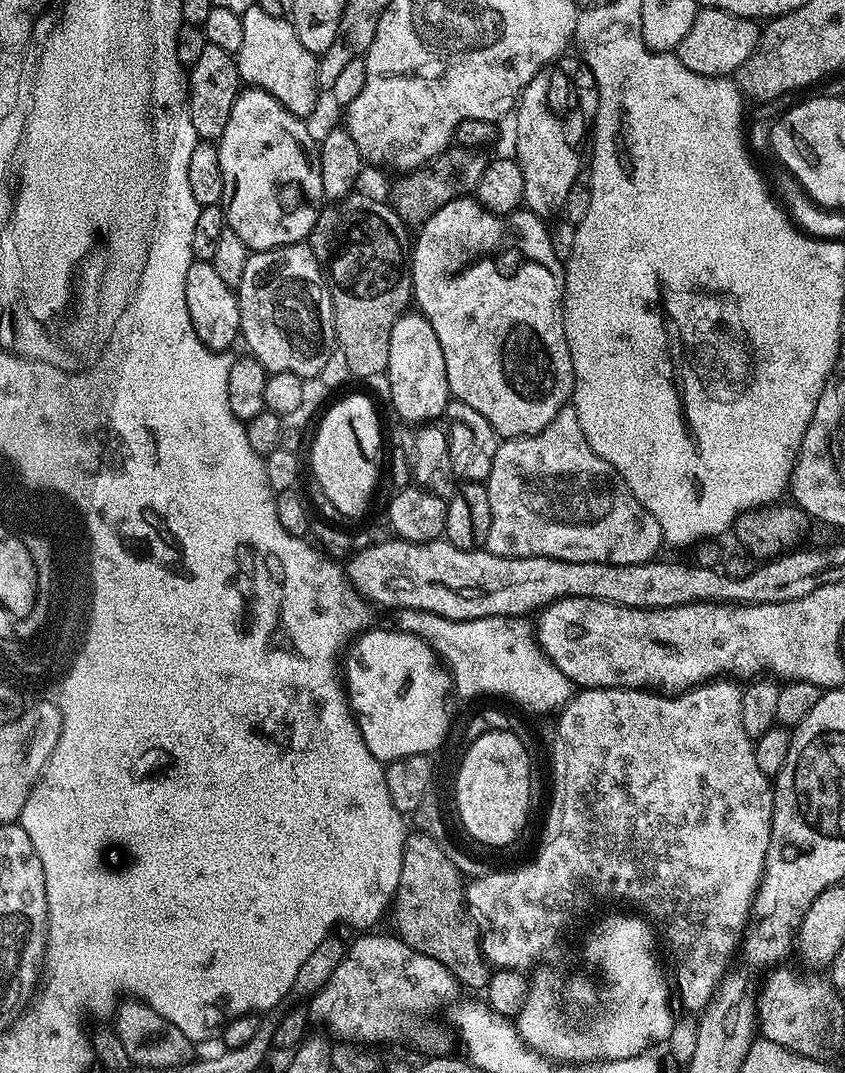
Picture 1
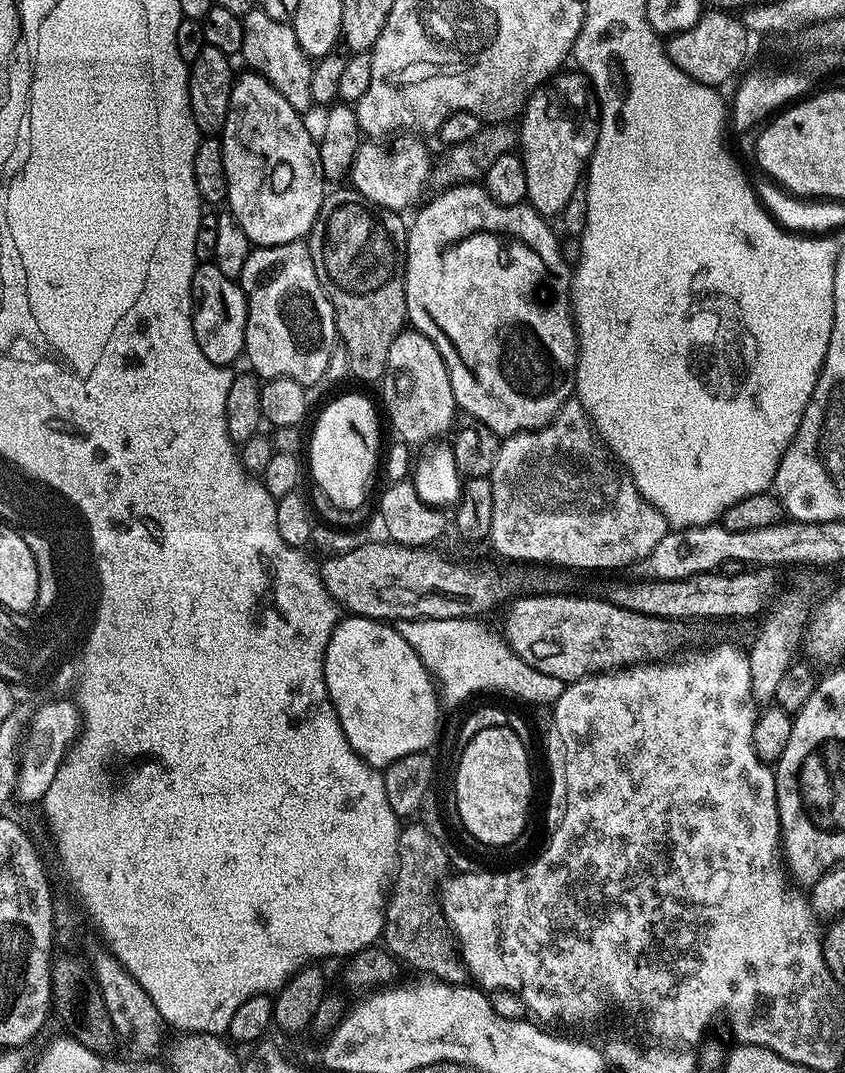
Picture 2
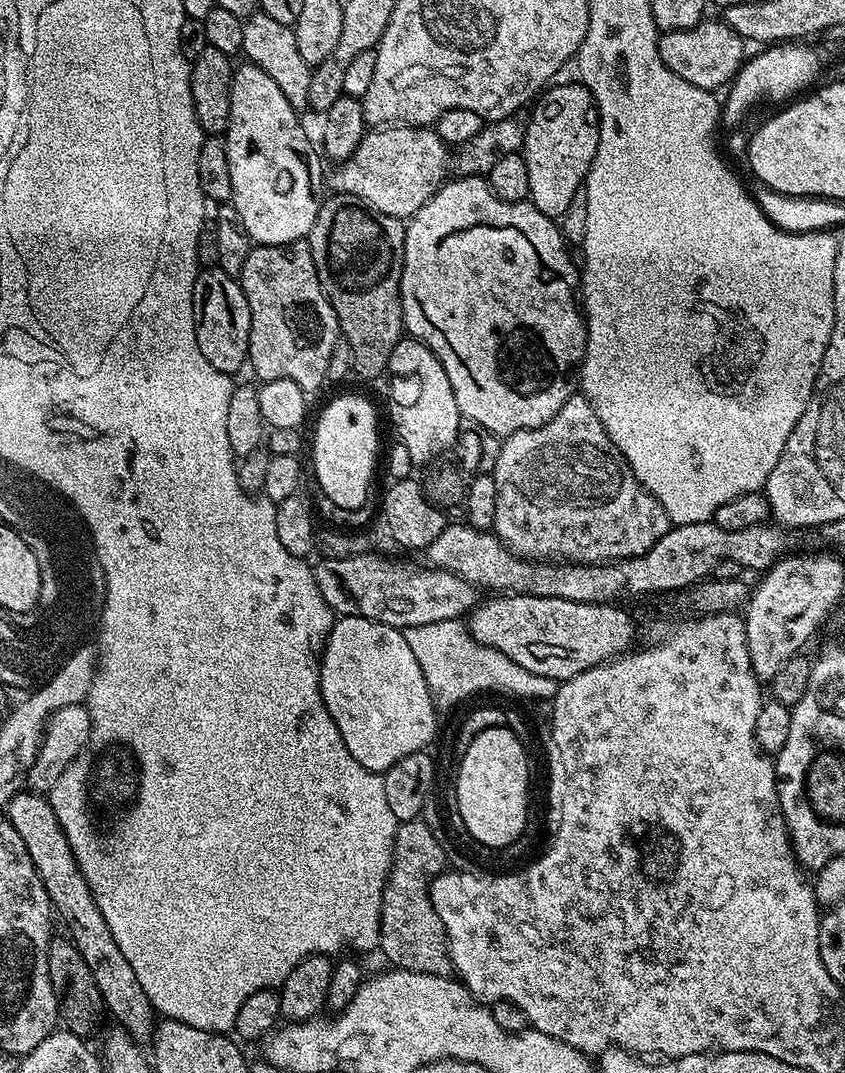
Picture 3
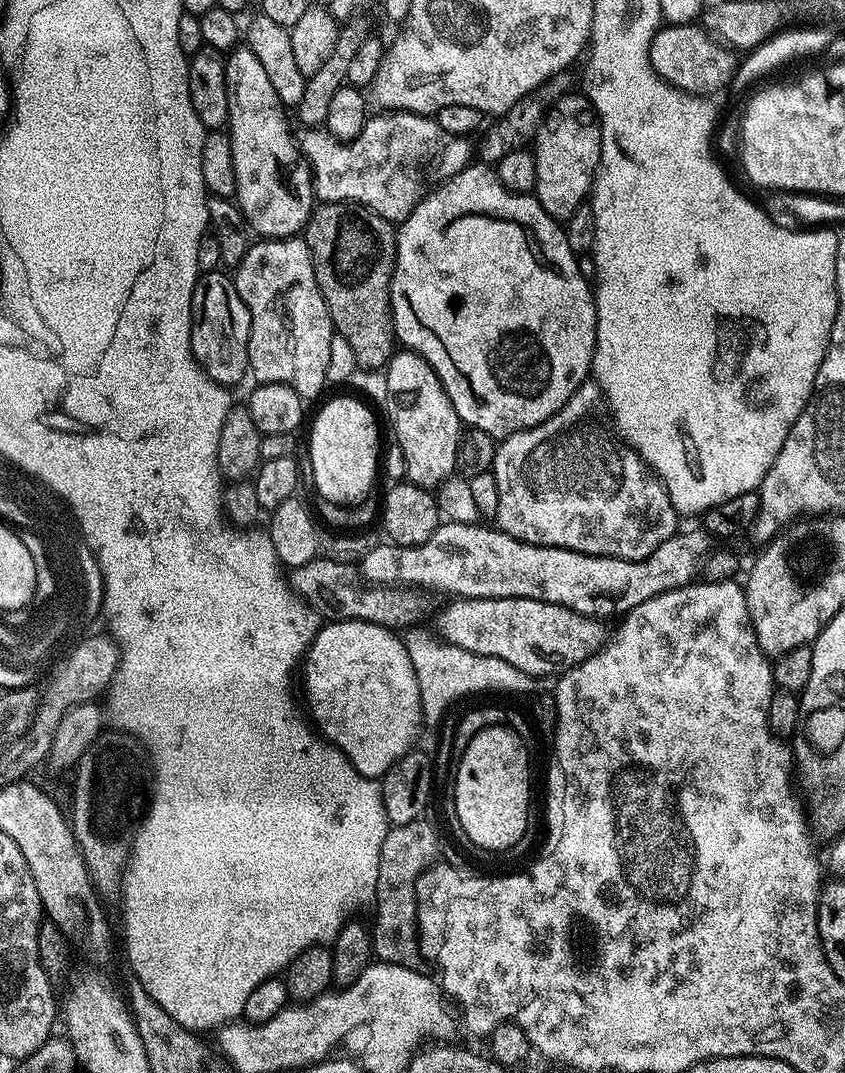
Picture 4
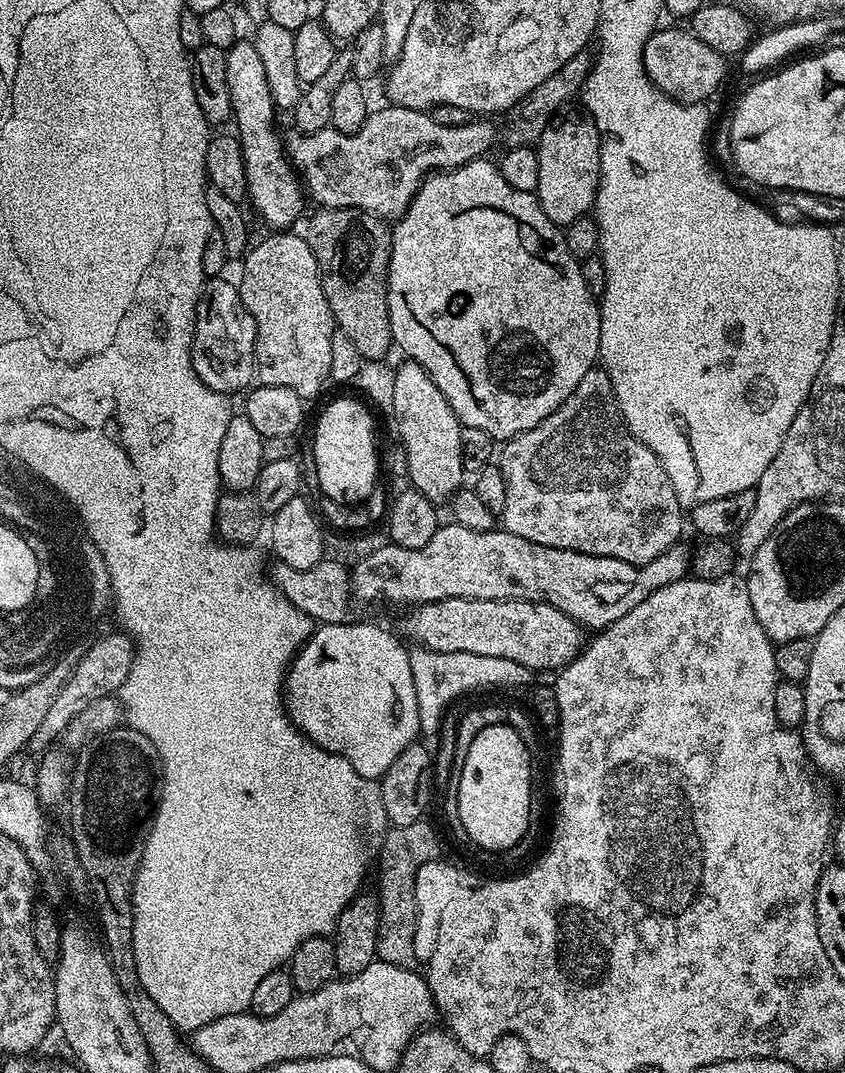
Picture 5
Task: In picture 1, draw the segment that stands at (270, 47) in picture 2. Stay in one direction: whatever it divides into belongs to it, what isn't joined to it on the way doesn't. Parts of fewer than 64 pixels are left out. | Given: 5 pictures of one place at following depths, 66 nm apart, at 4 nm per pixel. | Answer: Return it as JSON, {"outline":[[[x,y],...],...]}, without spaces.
{"outline":[[[259,6],[247,8],[242,13],[242,50],[235,52],[234,59],[245,85],[262,89],[295,116],[308,118],[315,110],[318,56],[302,46],[291,19],[266,14]]]}

